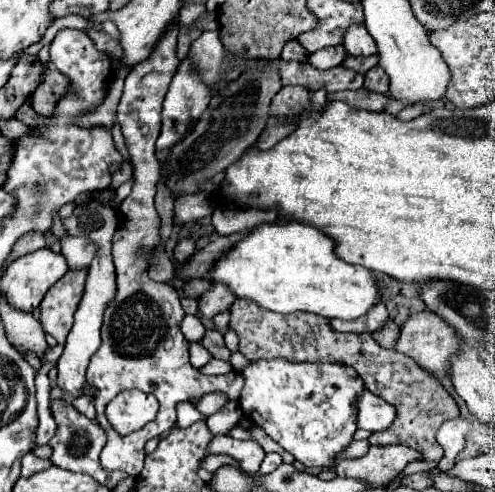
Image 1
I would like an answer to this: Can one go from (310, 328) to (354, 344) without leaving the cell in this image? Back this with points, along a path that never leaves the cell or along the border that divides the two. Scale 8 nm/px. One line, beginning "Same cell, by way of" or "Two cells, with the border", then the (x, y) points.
Same cell, by way of (316, 331), (329, 345)

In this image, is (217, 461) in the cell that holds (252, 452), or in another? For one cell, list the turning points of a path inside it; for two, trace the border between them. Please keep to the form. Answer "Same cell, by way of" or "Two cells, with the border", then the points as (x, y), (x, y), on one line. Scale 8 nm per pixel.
Two cells, with the border (209, 454), (229, 455), (239, 463), (239, 468)

